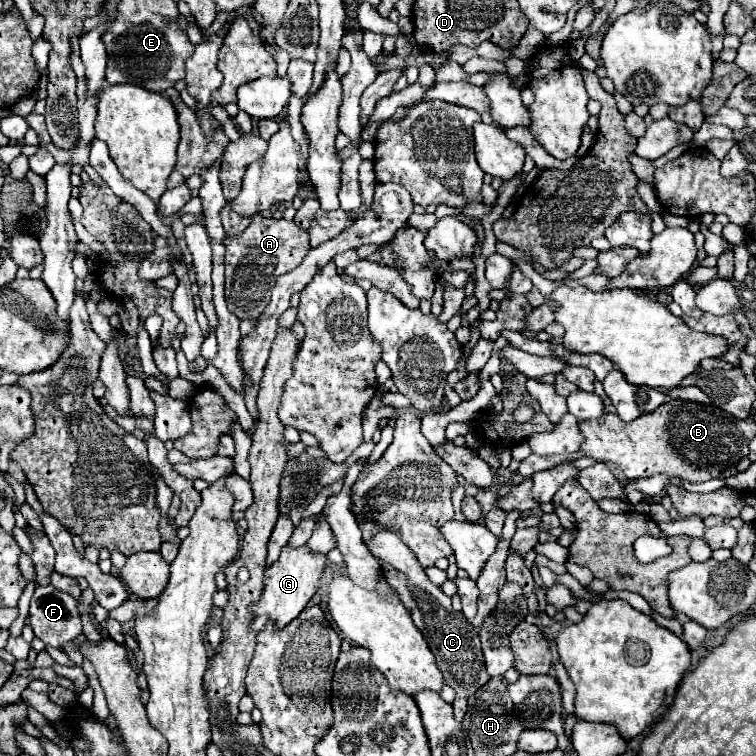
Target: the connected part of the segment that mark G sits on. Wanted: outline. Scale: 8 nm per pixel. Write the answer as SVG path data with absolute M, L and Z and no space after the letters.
M286 546L278 562L264 570L264 590L262 590L260 600L250 604L250 612L254 616L268 616L268 620L274 622L274 628L282 630L304 610L306 602L314 596L320 572L326 566L326 562L328 560L322 554L312 554L310 550L304 550L304 548Z

